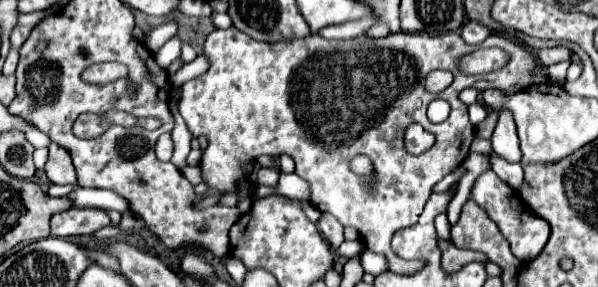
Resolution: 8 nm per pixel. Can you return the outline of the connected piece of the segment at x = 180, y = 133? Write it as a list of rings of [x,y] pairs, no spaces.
[[[169,101],[172,116],[174,116],[174,130],[172,130],[172,140],[174,140],[174,156],[172,156],[172,164],[178,168],[186,166],[186,156],[190,152],[190,142],[192,142],[192,134],[188,132],[188,126],[184,124],[184,118],[180,116],[178,108]]]

